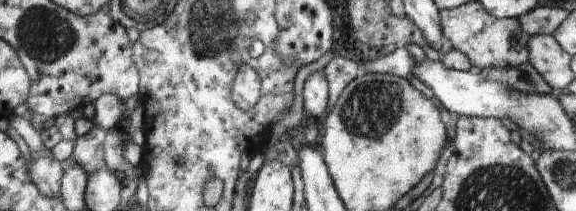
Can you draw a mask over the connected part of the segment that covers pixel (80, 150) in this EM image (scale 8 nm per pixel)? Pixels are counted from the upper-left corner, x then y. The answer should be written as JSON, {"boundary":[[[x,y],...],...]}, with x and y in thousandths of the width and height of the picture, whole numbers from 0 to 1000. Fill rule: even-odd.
{"boundary":[[[161,597],[149,640],[128,668],[128,754],[153,829],[182,796],[179,678],[186,626]]]}

